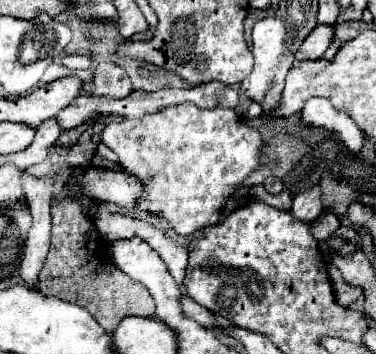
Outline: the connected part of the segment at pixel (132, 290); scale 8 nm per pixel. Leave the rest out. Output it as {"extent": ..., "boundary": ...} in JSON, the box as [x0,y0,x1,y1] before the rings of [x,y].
{"extent":[40,190,154,330],"boundary":[[[68,190],[58,194],[52,203],[52,244],[40,272],[42,294],[84,306],[106,330],[116,330],[124,316],[154,316],[154,302],[148,290],[96,254],[100,242],[86,240],[84,232],[88,228],[90,222],[78,200]]]}

